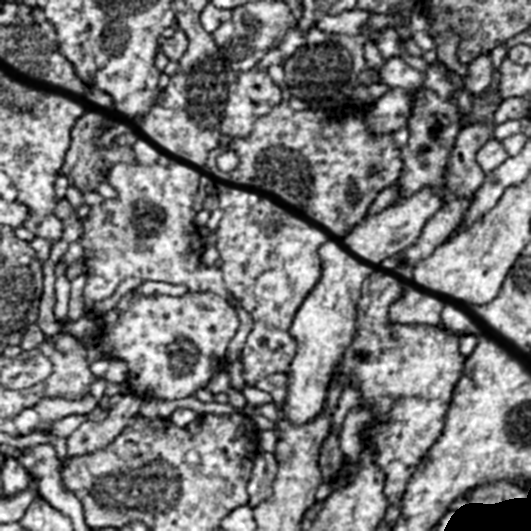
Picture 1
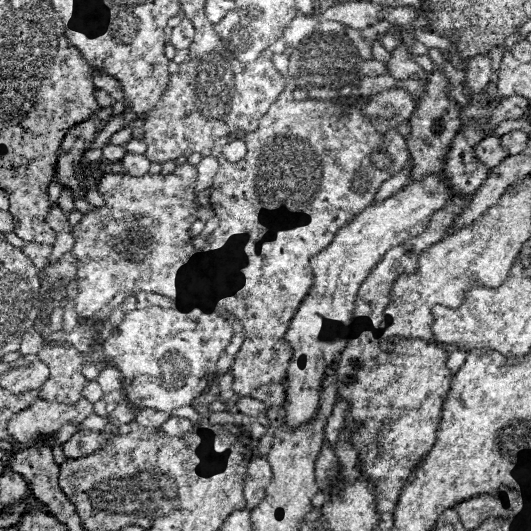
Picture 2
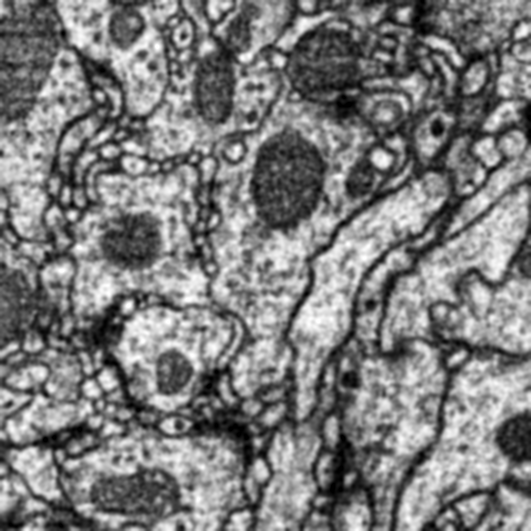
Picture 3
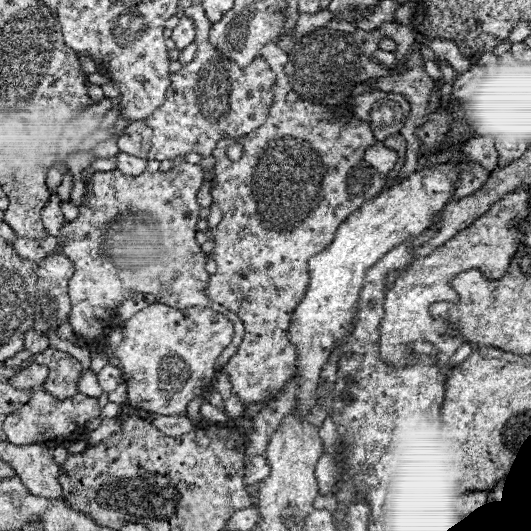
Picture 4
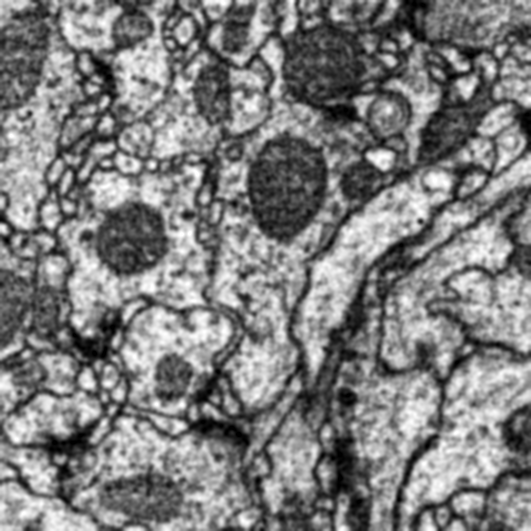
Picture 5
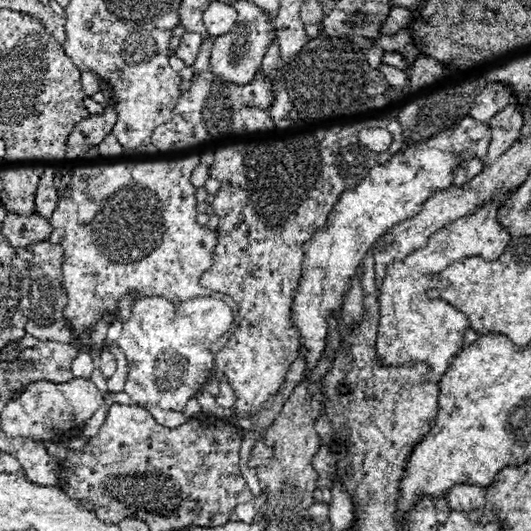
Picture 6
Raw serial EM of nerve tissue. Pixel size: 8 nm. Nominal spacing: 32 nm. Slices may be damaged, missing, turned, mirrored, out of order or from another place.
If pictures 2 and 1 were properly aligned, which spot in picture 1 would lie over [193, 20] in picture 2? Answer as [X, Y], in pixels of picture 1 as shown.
[187, 30]

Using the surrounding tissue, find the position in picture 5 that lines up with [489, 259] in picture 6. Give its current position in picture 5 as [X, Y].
[492, 269]

